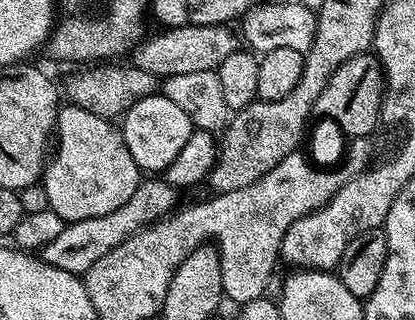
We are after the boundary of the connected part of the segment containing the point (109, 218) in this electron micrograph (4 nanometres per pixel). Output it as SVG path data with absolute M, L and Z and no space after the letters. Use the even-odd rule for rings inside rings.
M163 179L141 180L139 187L118 207L115 211L109 211L106 215L98 215L94 219L78 219L64 224L62 231L50 243L46 243L42 250L42 256L50 267L62 267L62 271L70 271L77 275L88 272L106 251L118 247L127 237L140 228L158 221L161 217L173 212L177 208L176 202L178 190Z

